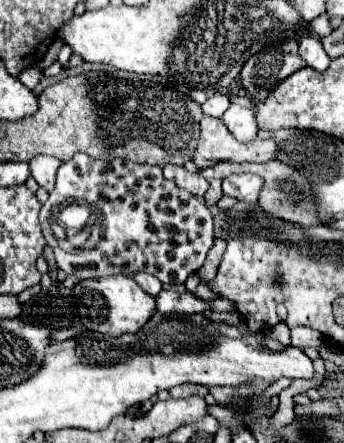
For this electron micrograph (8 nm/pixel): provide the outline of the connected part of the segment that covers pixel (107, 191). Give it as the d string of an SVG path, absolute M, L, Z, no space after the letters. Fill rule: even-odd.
M77 153L71 161L59 167L55 189L49 193L49 201L42 205L39 221L59 269L79 279L107 277L113 273L133 277L143 271L155 275L163 285L185 283L185 279L203 265L205 255L213 245L213 219L207 205L173 185L173 181L167 181L159 167L139 165L125 159L101 161L91 159L85 153ZM69 199L95 205L101 213L105 239L101 239L97 247L73 253L59 247L57 237L49 227L51 207L53 203L69 203Z

